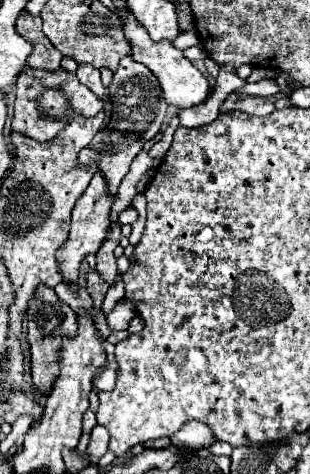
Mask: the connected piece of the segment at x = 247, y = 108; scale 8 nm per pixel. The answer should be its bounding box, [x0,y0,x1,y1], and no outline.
[219,93,275,115]

